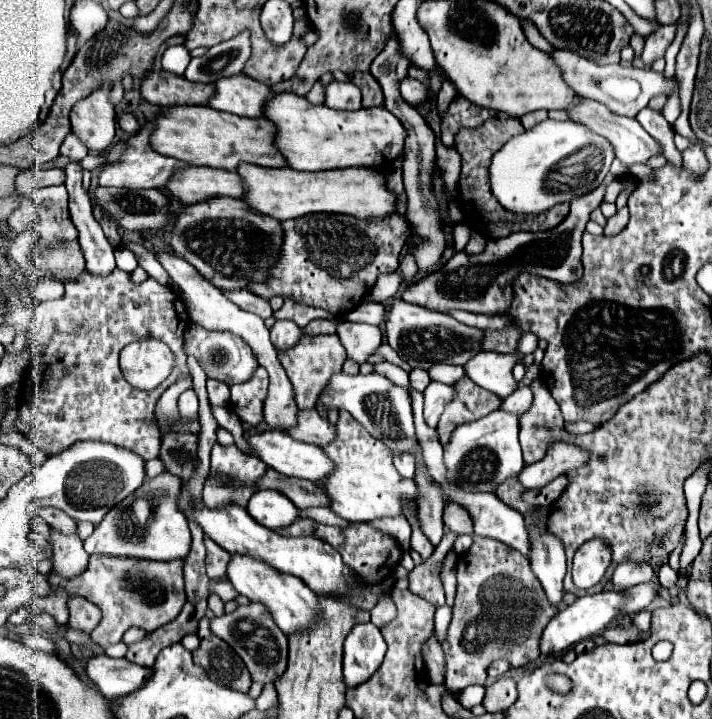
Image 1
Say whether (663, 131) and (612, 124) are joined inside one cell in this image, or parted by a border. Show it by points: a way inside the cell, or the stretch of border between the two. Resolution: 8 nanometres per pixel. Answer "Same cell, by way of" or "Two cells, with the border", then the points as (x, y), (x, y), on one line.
Two cells, with the border (636, 117), (636, 120), (642, 124), (644, 130), (657, 143), (660, 143), (661, 154)

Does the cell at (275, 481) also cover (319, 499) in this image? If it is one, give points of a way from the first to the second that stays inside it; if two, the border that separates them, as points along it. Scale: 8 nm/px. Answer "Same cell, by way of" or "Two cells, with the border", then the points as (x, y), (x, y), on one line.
Same cell, by way of (316, 499)

